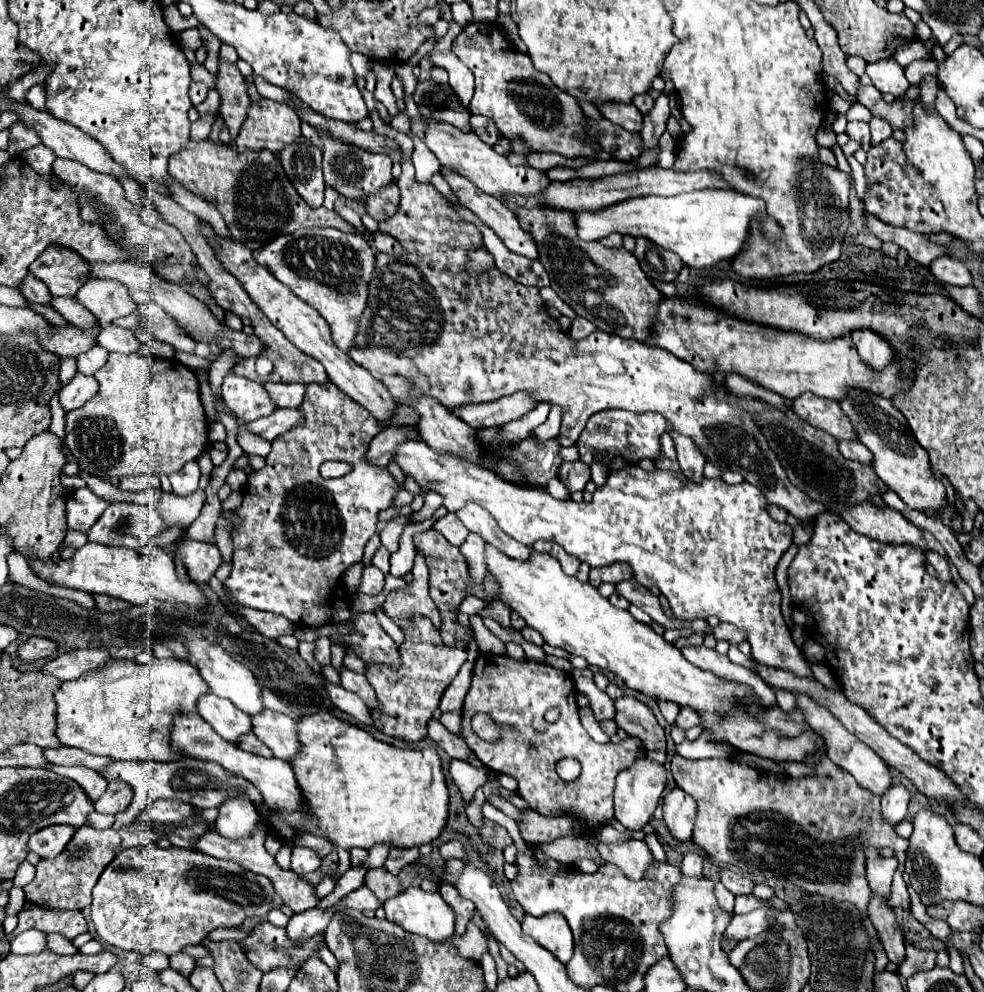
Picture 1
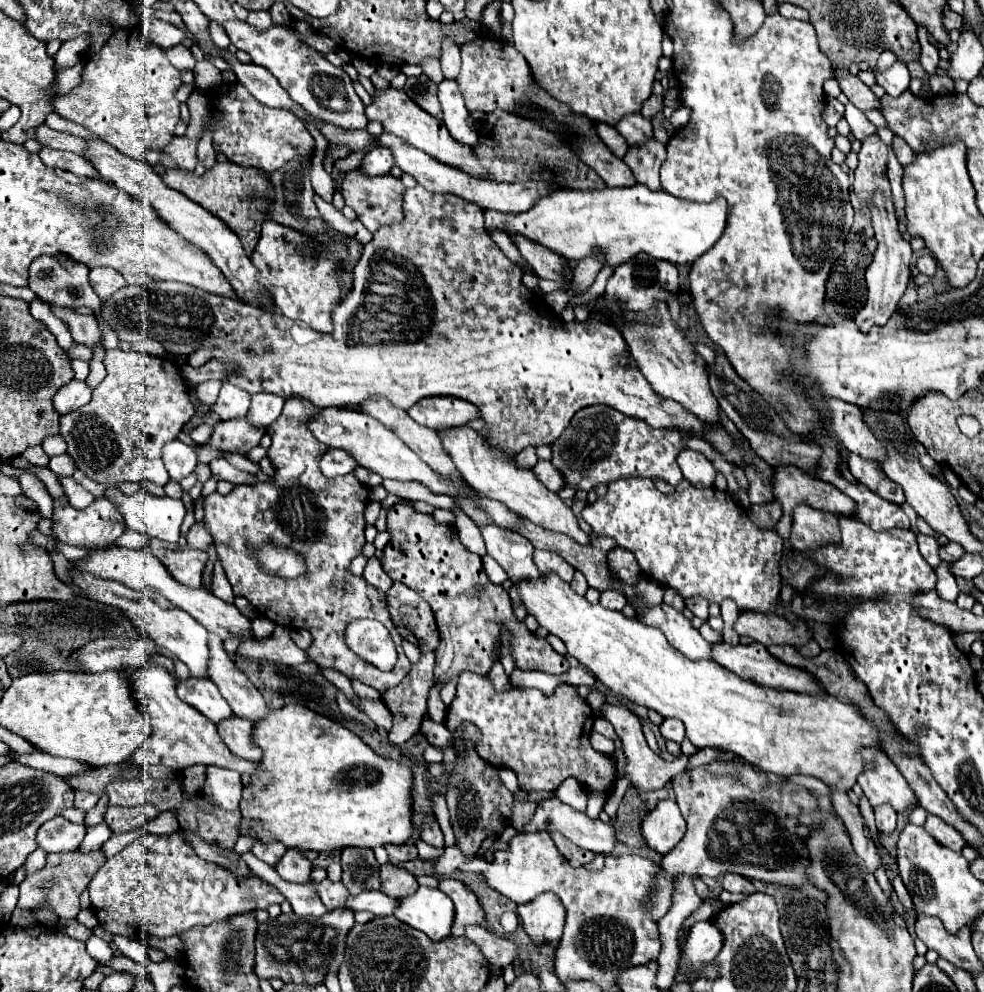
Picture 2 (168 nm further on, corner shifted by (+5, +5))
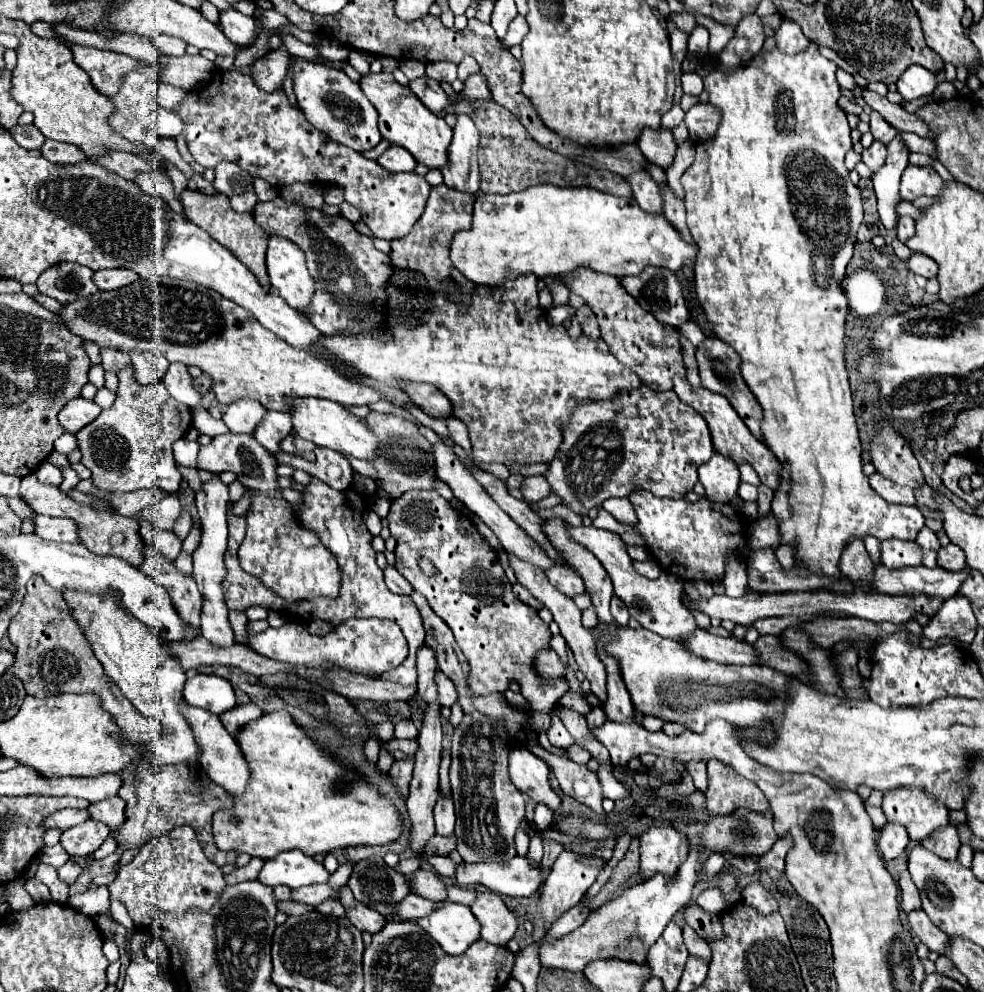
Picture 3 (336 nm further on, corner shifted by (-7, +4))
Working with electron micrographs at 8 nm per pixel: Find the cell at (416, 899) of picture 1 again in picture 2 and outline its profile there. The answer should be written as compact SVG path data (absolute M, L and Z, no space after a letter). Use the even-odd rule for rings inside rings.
M418 887L410 897L398 899L394 917L402 923L426 933L432 941L440 941L450 935L454 921L454 905L438 889Z

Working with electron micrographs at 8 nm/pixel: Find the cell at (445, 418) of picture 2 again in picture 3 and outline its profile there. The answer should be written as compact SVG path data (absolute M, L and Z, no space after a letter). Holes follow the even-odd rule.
M406 384L406 394L432 418L452 416L450 400L432 384Z

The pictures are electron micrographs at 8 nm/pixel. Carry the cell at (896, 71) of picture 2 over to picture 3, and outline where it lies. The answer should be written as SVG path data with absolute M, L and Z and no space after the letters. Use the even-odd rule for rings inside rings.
M914 64L914 66L906 68L906 72L896 82L896 86L898 86L898 92L906 100L916 100L922 96L930 96L934 92L934 88L938 86L938 78L934 72L928 72L926 68Z

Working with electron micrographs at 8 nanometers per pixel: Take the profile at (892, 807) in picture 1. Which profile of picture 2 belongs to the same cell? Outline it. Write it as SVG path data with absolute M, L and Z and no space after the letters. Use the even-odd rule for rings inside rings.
M874 807L874 815L876 815L876 827L880 833L890 835L896 829L896 811L892 807Z

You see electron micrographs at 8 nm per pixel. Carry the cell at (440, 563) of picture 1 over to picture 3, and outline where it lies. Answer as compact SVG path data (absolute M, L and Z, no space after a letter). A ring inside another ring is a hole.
M410 490L404 496L392 500L390 504L390 512L388 512L388 528L390 534L396 538L396 570L412 584L412 588L420 594L424 594L432 606L432 610L450 626L450 630L454 632L454 638L458 642L458 646L462 648L462 652L466 654L468 662L470 662L470 690L474 694L490 694L490 692L504 692L508 690L508 684L514 680L520 684L522 688L522 696L530 702L532 710L536 712L552 712L558 698L568 692L568 684L566 680L554 680L550 684L542 684L538 672L534 672L532 662L534 662L534 654L538 650L546 650L550 648L550 628L548 624L544 624L538 616L538 612L520 602L514 592L512 592L512 584L508 582L504 568L498 562L496 550L488 546L488 542L480 536L478 528L474 526L474 522L468 516L460 516L460 512L456 508L450 506L448 500L444 500L440 494L436 494L434 490ZM426 556L432 560L432 564L436 566L436 576L428 578L420 572L418 568L418 560Z

